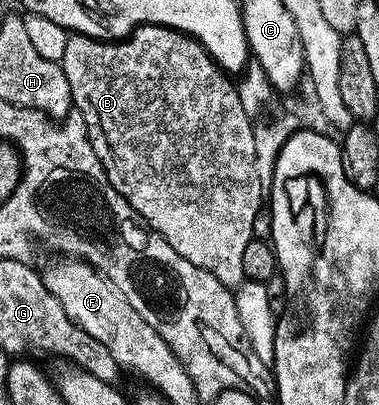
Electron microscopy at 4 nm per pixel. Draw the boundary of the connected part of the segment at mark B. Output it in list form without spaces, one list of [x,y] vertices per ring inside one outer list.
[[[143,24],[140,28],[134,29],[130,35],[125,36],[123,40],[115,42],[95,40],[79,34],[69,35],[66,42],[66,54],[62,54],[58,63],[64,69],[66,82],[70,82],[70,94],[75,111],[80,112],[86,122],[88,139],[92,141],[98,158],[104,163],[104,168],[108,172],[108,182],[112,188],[118,190],[118,194],[130,197],[131,203],[135,205],[150,203],[152,196],[148,192],[133,194],[132,187],[160,187],[160,193],[156,196],[156,200],[160,204],[149,206],[149,216],[148,220],[146,219],[147,227],[156,234],[168,232],[167,242],[187,263],[192,263],[197,269],[203,269],[205,273],[211,273],[218,282],[224,284],[228,289],[239,288],[241,284],[245,283],[242,274],[242,254],[246,251],[246,242],[250,242],[254,238],[255,232],[252,231],[256,228],[256,215],[260,212],[262,193],[259,188],[257,171],[254,170],[254,122],[242,110],[237,85],[221,71],[216,61],[209,56],[198,41],[192,39],[191,36],[185,36],[182,32],[177,32],[175,28],[167,28],[161,24]]]

